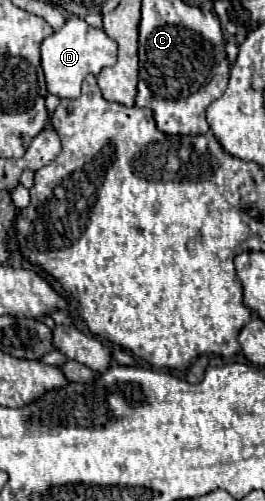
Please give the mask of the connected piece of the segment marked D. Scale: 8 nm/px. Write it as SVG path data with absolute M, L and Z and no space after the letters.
M71 16L65 26L53 32L41 44L41 66L47 78L49 94L59 98L79 98L81 82L87 74L99 74L101 68L117 62L117 42L111 40L103 30L89 26L85 20Z

